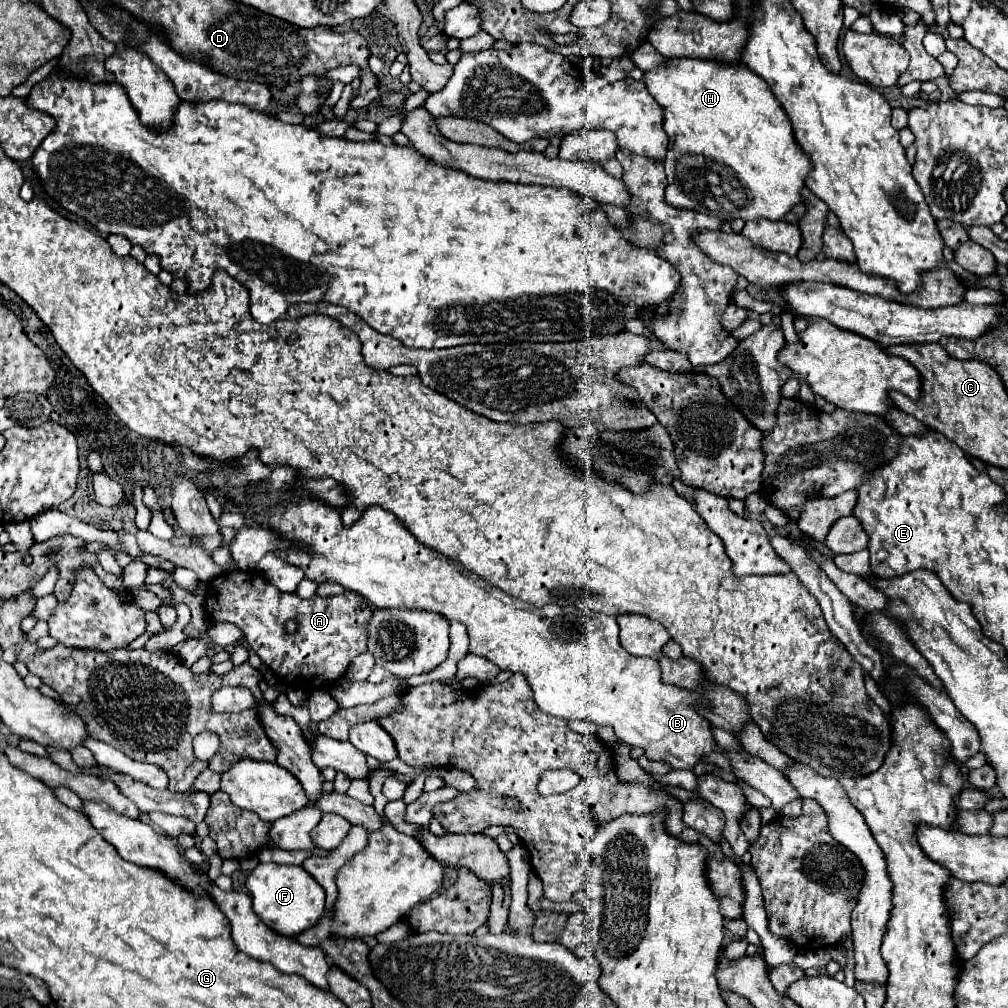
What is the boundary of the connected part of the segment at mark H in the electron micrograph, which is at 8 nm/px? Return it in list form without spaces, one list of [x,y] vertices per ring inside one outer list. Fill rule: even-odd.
[[[686,57],[686,59],[672,59],[666,69],[646,71],[644,81],[646,81],[650,95],[664,107],[664,131],[670,137],[668,153],[666,153],[666,161],[664,161],[666,175],[668,175],[666,203],[670,203],[672,207],[702,211],[702,213],[714,215],[722,221],[732,221],[732,219],[782,221],[784,215],[788,215],[794,205],[802,203],[802,191],[806,189],[806,175],[810,173],[810,157],[800,151],[798,141],[794,139],[794,127],[790,127],[790,117],[786,115],[786,111],[782,111],[782,105],[778,105],[778,99],[774,99],[774,93],[770,91],[768,83],[762,77],[752,73],[746,65],[720,65],[720,63]]]

